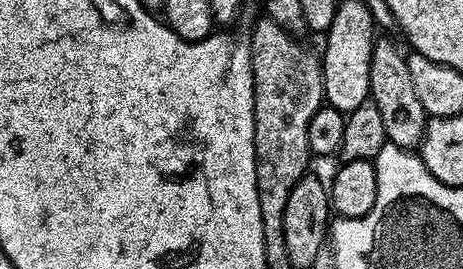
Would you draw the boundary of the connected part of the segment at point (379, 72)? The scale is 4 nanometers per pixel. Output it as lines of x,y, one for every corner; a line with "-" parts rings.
385,40
389,42
378,41
374,48
374,56
371,60
371,100
379,108
379,113
383,116
383,125
387,127
387,136
390,143
404,150
416,151
420,147
421,141
425,139
425,129
429,127
431,121
429,113
423,108
423,104
419,101
419,96
415,93
415,84
411,81
411,68
409,67
408,57
399,47
393,43
393,40

